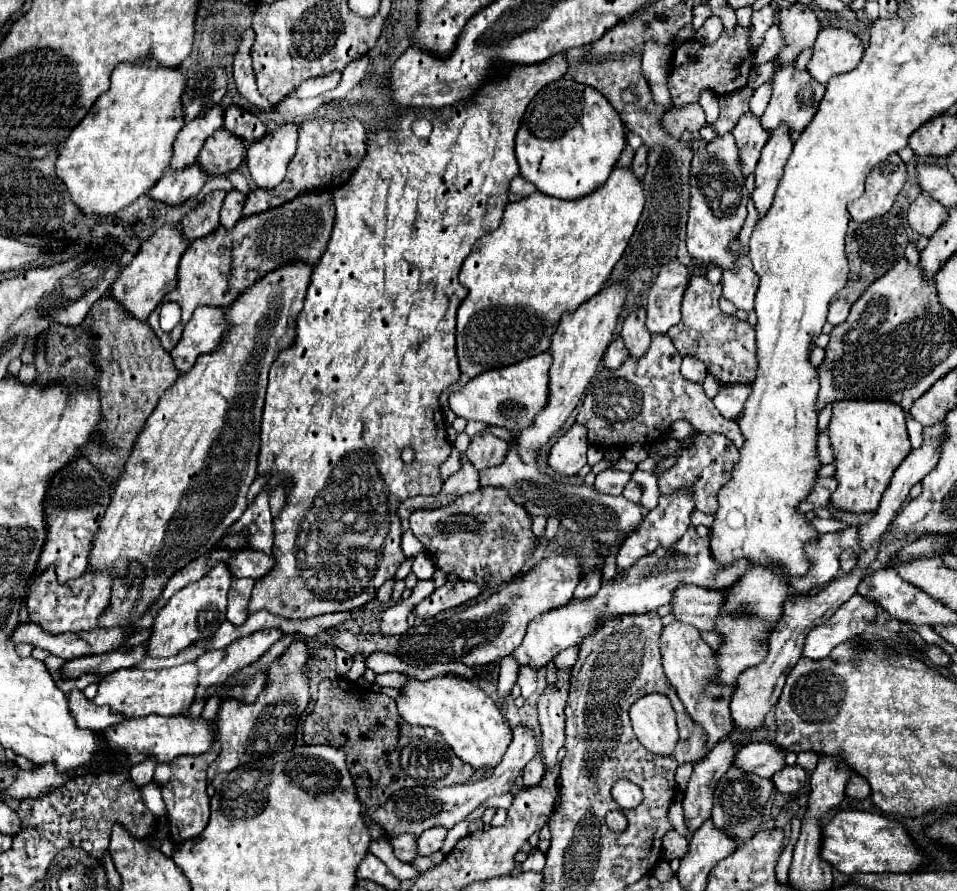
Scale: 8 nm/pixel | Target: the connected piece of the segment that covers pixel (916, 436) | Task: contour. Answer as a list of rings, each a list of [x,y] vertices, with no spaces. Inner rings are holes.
[[[907,416],[907,430],[909,430],[911,446],[919,448],[923,444],[923,426],[919,426],[911,416]]]

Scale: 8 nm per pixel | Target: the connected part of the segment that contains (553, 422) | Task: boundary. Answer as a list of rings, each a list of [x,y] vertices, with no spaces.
[[[623,284],[607,286],[591,300],[581,304],[579,310],[565,314],[561,318],[557,332],[551,336],[551,346],[549,346],[553,364],[549,368],[549,394],[547,394],[549,398],[545,408],[535,416],[531,426],[513,434],[503,464],[479,472],[481,476],[479,488],[485,486],[505,488],[511,500],[523,506],[531,518],[559,516],[563,528],[577,534],[587,534],[597,542],[607,544],[607,548],[611,548],[611,544],[615,544],[615,540],[619,540],[623,532],[631,532],[631,528],[637,528],[643,522],[645,518],[643,506],[637,502],[629,502],[623,496],[607,496],[595,492],[595,488],[587,484],[565,484],[553,476],[547,476],[539,470],[537,456],[539,456],[539,448],[549,444],[549,440],[565,426],[567,418],[577,408],[609,342],[613,340],[615,324],[621,314],[621,306],[625,302],[625,294],[627,288],[623,288]]]

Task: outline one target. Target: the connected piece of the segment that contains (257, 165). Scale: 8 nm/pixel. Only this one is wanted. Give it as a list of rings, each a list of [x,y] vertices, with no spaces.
[[[291,120],[283,122],[271,134],[265,134],[261,140],[253,142],[247,148],[247,166],[249,166],[251,178],[253,178],[257,188],[271,190],[271,188],[275,188],[285,178],[287,164],[291,162],[291,158],[295,154],[295,148],[297,148],[297,130],[299,130],[299,126],[295,122],[291,122]]]

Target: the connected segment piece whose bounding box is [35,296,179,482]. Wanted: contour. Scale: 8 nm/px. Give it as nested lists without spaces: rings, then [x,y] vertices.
[[[111,296],[99,298],[83,324],[51,324],[41,332],[35,340],[35,364],[39,384],[55,380],[61,380],[63,384],[87,384],[87,380],[97,382],[103,422],[99,424],[97,438],[81,452],[109,482],[117,482],[121,476],[123,464],[129,458],[145,420],[155,410],[161,394],[179,376],[169,352],[161,346],[155,332],[151,332],[151,326],[141,320],[131,320],[131,316],[127,316]]]

